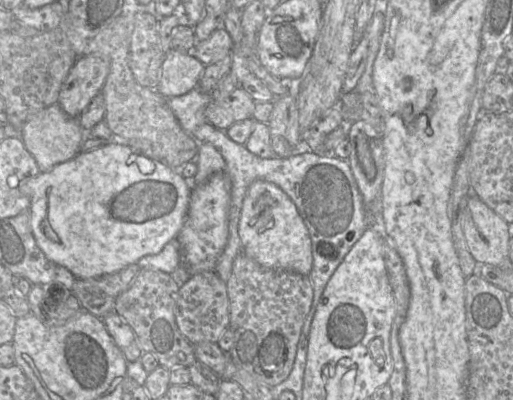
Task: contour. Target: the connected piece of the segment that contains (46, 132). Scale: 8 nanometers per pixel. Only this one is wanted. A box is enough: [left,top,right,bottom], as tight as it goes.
[19,104,86,173]

